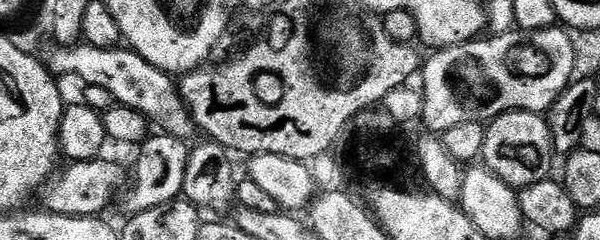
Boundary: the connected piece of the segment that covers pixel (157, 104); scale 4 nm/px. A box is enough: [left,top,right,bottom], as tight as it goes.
[45,44,197,140]

